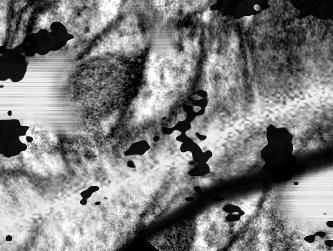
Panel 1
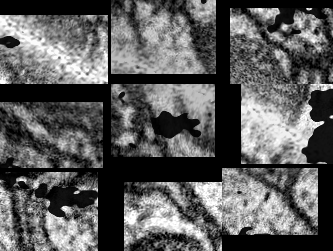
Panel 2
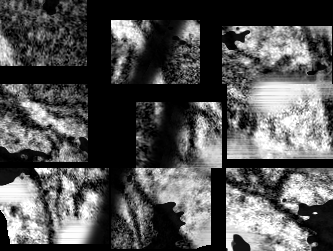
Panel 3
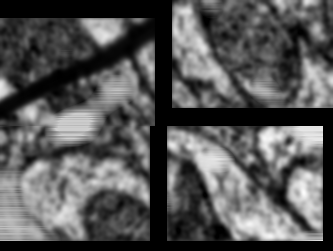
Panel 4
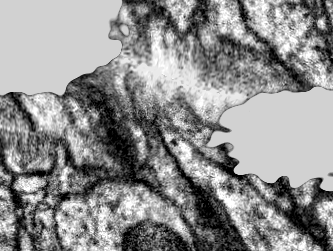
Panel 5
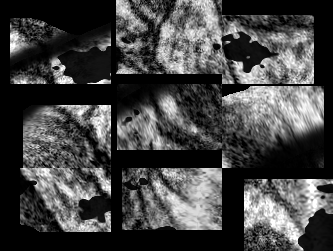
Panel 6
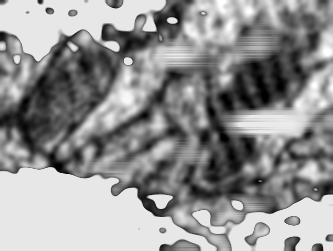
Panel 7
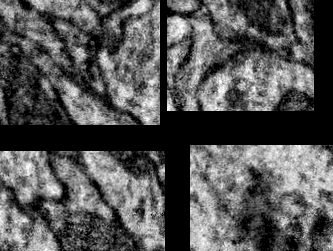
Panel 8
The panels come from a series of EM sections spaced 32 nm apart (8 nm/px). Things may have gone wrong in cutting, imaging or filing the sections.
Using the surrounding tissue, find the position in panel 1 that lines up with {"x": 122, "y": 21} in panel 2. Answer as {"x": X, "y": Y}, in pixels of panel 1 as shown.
{"x": 213, "y": 59}

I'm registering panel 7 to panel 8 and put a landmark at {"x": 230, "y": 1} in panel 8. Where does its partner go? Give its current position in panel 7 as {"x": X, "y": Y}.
{"x": 259, "y": 150}

